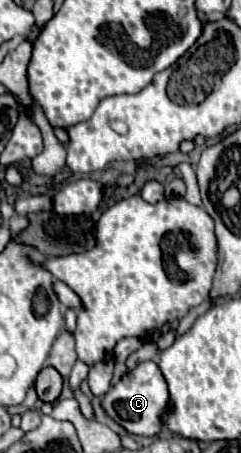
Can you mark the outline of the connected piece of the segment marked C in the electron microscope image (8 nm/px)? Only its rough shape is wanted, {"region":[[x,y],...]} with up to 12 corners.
{"region":[[142,361],[100,397],[130,435],[162,431],[166,381]]}

